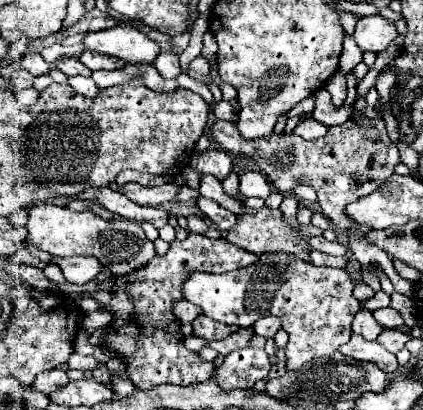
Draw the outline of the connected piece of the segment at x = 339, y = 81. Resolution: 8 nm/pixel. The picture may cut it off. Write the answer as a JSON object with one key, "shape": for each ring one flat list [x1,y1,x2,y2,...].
{"shape":[[337,69,337,71,331,75,331,79,327,81,325,89,331,93,331,97,333,97,333,105,335,105,335,107,341,107,345,95,347,95,347,93,345,93,345,89,347,89,345,73,343,73,341,69]]}

